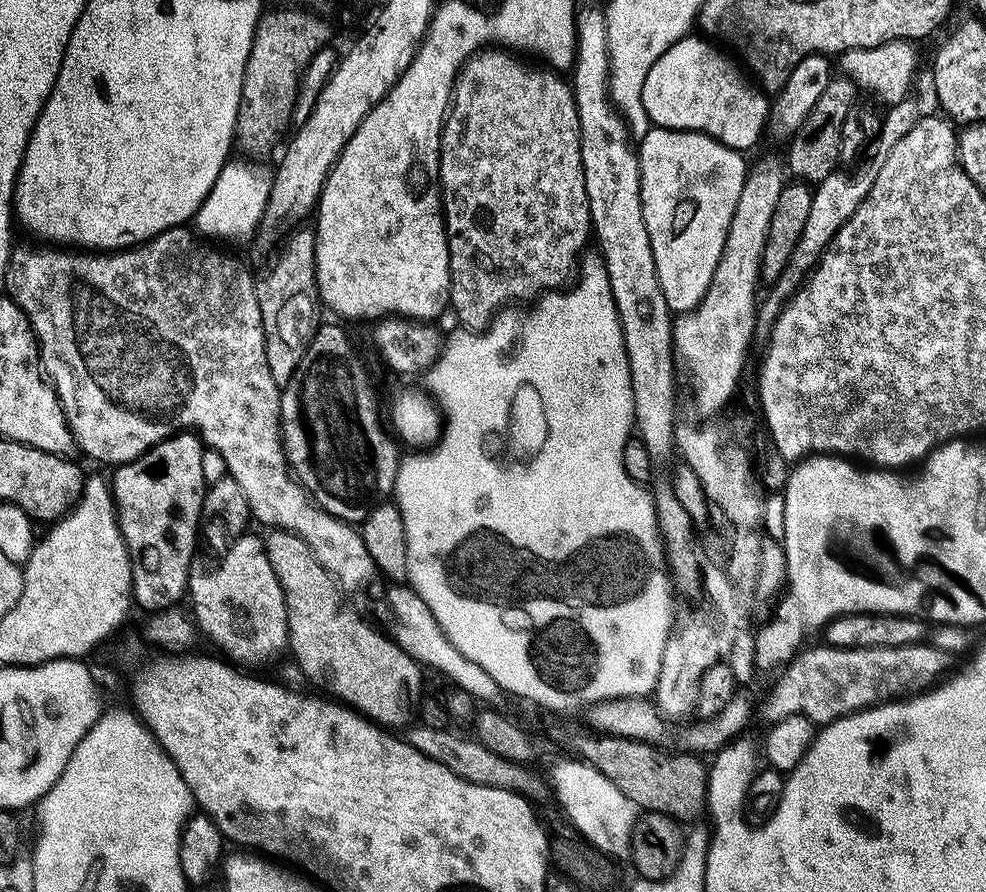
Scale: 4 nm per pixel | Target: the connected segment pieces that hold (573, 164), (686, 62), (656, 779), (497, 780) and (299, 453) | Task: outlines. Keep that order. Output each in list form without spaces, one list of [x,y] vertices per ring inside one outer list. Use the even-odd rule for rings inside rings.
[[[481,50],[472,56],[465,64],[460,65],[460,72],[456,75],[456,87],[452,89],[452,99],[448,109],[448,115],[444,122],[444,132],[440,135],[440,191],[442,193],[442,211],[444,213],[444,229],[448,232],[448,253],[450,254],[450,301],[451,311],[456,311],[456,316],[461,320],[463,327],[468,330],[483,330],[492,322],[492,317],[502,308],[519,305],[521,302],[532,302],[546,292],[555,292],[563,289],[573,279],[578,265],[582,259],[584,247],[588,244],[588,236],[593,235],[592,215],[590,214],[590,202],[586,194],[586,178],[582,170],[582,154],[580,153],[580,123],[578,122],[578,110],[576,109],[576,96],[572,92],[572,85],[567,79],[564,80],[559,71],[549,70],[547,67],[531,68],[523,64],[511,51],[508,50]]]
[[[704,38],[692,39],[674,42],[654,62],[652,72],[646,74],[644,105],[648,119],[657,128],[699,130],[705,136],[715,136],[722,144],[744,150],[756,136],[765,135],[765,97],[756,96],[757,89],[748,88],[747,82],[740,80],[739,70],[719,47],[708,48],[709,41]]]
[[[550,724],[544,734],[553,745],[558,744],[563,753],[587,762],[610,782],[614,782],[637,809],[666,814],[681,822],[696,820],[700,815],[705,815],[708,803],[708,768],[699,761],[701,759],[697,755],[689,752],[672,756],[660,754],[653,745],[640,740],[583,731],[574,732],[562,724]]]
[[[417,723],[416,728],[409,727],[406,739],[414,750],[426,754],[426,758],[434,758],[434,762],[442,762],[446,770],[458,774],[458,778],[466,778],[466,782],[474,782],[478,786],[490,786],[491,788],[501,788],[511,792],[519,792],[522,796],[535,798],[535,796],[549,795],[550,788],[546,783],[545,777],[539,776],[536,772],[531,772],[531,767],[515,764],[512,760],[502,758],[498,754],[490,751],[485,744],[480,743],[475,738],[467,740],[464,736],[452,732],[448,728],[434,730],[430,726]]]
[[[321,323],[317,327],[306,354],[302,354],[302,362],[294,370],[290,382],[283,385],[280,393],[280,435],[289,473],[316,501],[316,505],[331,516],[349,522],[367,521],[379,509],[376,507],[387,496],[389,499],[393,495],[402,456],[396,453],[397,441],[390,435],[385,421],[384,424],[380,421],[376,392],[363,366],[356,361],[347,334],[338,325]]]

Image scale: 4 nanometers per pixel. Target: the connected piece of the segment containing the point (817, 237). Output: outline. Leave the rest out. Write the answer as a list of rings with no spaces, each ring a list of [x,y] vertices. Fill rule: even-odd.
[[[909,98],[898,102],[883,113],[880,132],[869,144],[864,154],[860,156],[858,163],[847,169],[849,172],[844,172],[845,170],[832,172],[830,178],[824,178],[820,184],[813,187],[814,203],[810,206],[810,215],[806,227],[802,230],[802,238],[798,238],[798,246],[794,246],[794,254],[790,254],[790,262],[786,266],[786,270],[782,270],[779,278],[767,289],[768,297],[765,300],[763,297],[759,301],[754,337],[757,345],[759,343],[760,346],[767,345],[769,338],[772,337],[774,326],[784,312],[785,306],[788,305],[788,301],[802,287],[812,269],[820,263],[820,257],[827,252],[828,245],[832,243],[838,230],[842,230],[842,226],[846,226],[846,222],[852,217],[854,210],[858,210],[858,206],[862,206],[866,194],[870,194],[870,186],[874,186],[882,166],[886,166],[886,158],[890,154],[890,150],[894,150],[894,146],[898,146],[900,139],[906,134],[910,134],[910,130],[914,130],[914,126],[922,119],[922,111],[920,112],[920,108],[914,100]]]

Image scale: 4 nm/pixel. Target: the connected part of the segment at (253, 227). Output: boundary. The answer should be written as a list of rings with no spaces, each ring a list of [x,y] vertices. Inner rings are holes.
[[[243,159],[235,160],[224,165],[210,194],[200,203],[200,208],[196,211],[194,228],[201,237],[211,238],[216,242],[244,240],[251,232],[253,235],[259,229],[260,221],[264,218],[264,207],[268,204],[268,195],[272,189],[269,169],[267,172],[264,168],[255,168],[252,165],[255,163],[245,162]]]

